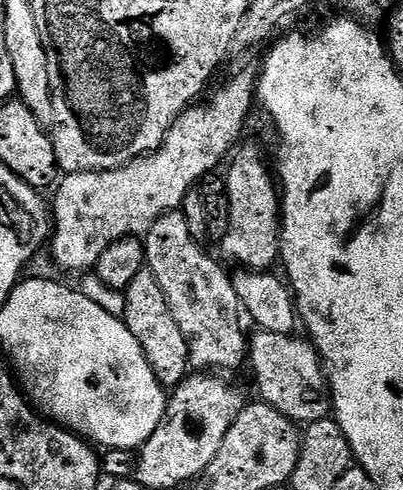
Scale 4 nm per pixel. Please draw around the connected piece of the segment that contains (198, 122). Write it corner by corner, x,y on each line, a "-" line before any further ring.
234,73
214,94
210,97
210,102
207,105
198,105
199,103
191,104
187,107
174,122
170,125
170,128
165,130
164,136
166,137
162,141
162,146
159,147
155,153
150,153
147,157
134,157
127,165
118,165
115,169
86,169
81,171
70,171
65,174
59,180
56,188
53,190
52,196
54,196
54,205
52,201
52,236
48,241
48,249
50,247
50,253
54,256
54,261
62,269
86,269
82,271
90,271
95,268
100,259
100,255
104,255
104,251
108,251
108,247
112,243
119,241
124,237
133,237
135,235
145,234
146,230
152,227
152,223
160,215
171,211
178,211
182,208
182,200
190,189
195,188
201,182
202,178
207,176
222,160
225,162
227,158
231,156
232,150
243,140
242,132
246,129
246,120
250,117
250,108
256,105
256,77
255,74
250,73

